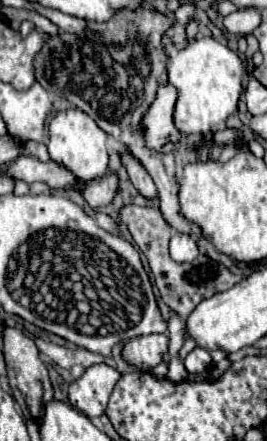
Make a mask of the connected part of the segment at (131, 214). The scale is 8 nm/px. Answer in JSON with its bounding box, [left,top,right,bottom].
[120,205,244,319]

